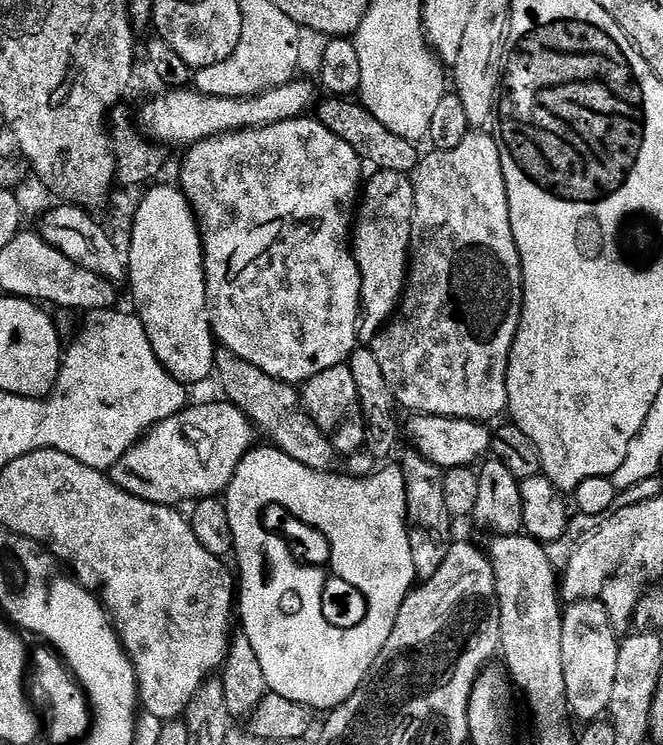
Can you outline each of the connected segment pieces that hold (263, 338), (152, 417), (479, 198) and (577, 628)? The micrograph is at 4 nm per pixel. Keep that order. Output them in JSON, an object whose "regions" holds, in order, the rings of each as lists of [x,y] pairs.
{"regions":[[[[315,118],[287,120],[261,128],[247,128],[241,132],[211,136],[191,145],[185,152],[188,153],[185,154],[184,165],[180,168],[178,187],[190,202],[192,213],[200,225],[200,240],[204,243],[204,270],[208,277],[208,306],[211,319],[215,321],[215,339],[238,358],[257,364],[265,372],[293,386],[303,386],[316,374],[345,363],[358,347],[362,315],[360,271],[350,247],[350,229],[354,224],[358,197],[362,192],[360,155],[350,146],[346,146],[346,142],[338,138],[338,134],[322,126],[322,122]]],[[[119,307],[99,308],[83,317],[84,329],[72,345],[67,345],[60,361],[60,373],[48,402],[68,411],[68,444],[66,451],[72,458],[83,460],[86,466],[109,470],[117,467],[116,444],[134,445],[155,424],[178,414],[189,403],[189,389],[164,369],[150,346],[150,338],[139,316],[131,311],[119,312]]],[[[472,130],[469,131],[466,138],[462,138],[460,146],[454,146],[454,150],[442,150],[441,152],[429,151],[429,156],[425,155],[420,163],[416,165],[415,172],[411,173],[410,179],[414,186],[414,218],[412,219],[412,246],[410,249],[410,267],[408,269],[408,279],[402,288],[402,297],[404,296],[404,308],[400,308],[396,312],[393,320],[389,319],[384,327],[376,333],[376,337],[370,341],[370,347],[373,354],[378,358],[378,366],[382,366],[382,370],[388,379],[388,385],[392,391],[392,397],[396,399],[397,405],[401,409],[404,408],[420,408],[427,415],[433,416],[456,416],[459,420],[479,420],[481,422],[492,422],[495,416],[504,416],[508,410],[508,359],[510,358],[510,350],[514,346],[514,338],[518,334],[518,326],[520,325],[520,315],[524,309],[524,279],[522,278],[522,266],[520,265],[520,255],[518,254],[518,246],[514,242],[514,230],[510,226],[510,206],[508,205],[508,195],[506,194],[506,182],[502,174],[502,158],[498,150],[498,139],[492,136],[488,130]]],[[[581,598],[569,603],[564,608],[564,673],[568,690],[568,702],[571,713],[583,722],[596,722],[600,716],[609,711],[614,698],[614,684],[618,682],[618,658],[620,654],[621,637],[616,637],[608,616],[604,613],[605,605],[596,598]]]]}

